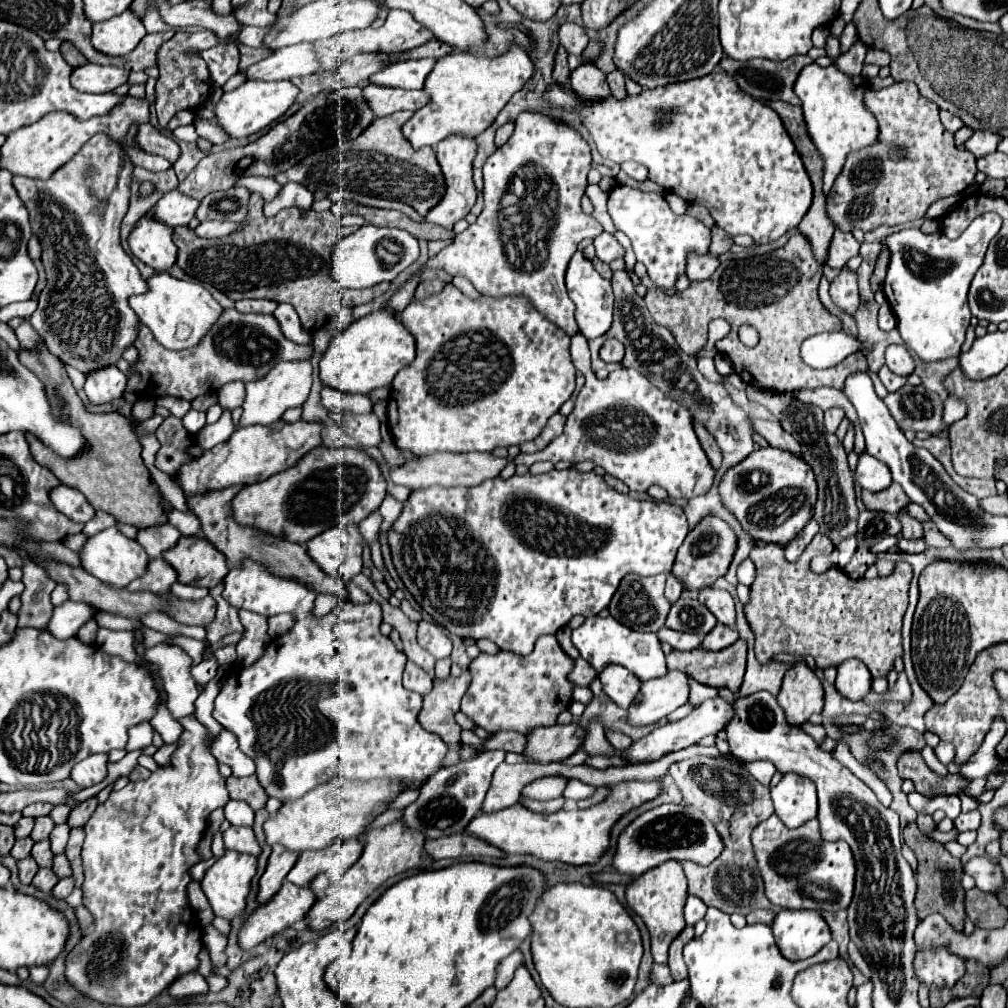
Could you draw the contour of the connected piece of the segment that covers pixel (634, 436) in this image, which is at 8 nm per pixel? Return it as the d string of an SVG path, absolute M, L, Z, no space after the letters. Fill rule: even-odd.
M620 367L602 381L592 371L584 377L586 385L574 401L574 411L566 419L564 433L542 451L518 453L512 459L516 465L524 463L530 467L536 461L592 461L634 491L646 491L656 483L674 499L692 499L712 487L714 469L698 443L692 417L684 407L656 389L636 369Z

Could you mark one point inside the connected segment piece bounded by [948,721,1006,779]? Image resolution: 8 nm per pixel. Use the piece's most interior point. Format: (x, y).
(985, 762)

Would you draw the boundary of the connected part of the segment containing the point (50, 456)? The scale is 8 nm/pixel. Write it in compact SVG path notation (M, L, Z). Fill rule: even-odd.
M44 343L42 349L38 349L38 353L28 353L28 351L30 349L20 349L18 357L22 365L28 367L44 383L46 397L50 397L54 417L66 421L68 425L74 425L76 429L80 429L82 437L86 437L86 449L72 459L64 459L58 457L56 453L50 453L50 449L46 449L42 441L36 441L36 437L30 437L30 433L26 433L26 441L30 445L32 457L40 465L48 467L64 485L78 489L94 509L112 513L122 523L130 523L134 527L166 523L166 515L158 505L156 489L150 487L150 473L140 457L142 451L140 441L132 433L132 425L128 423L128 419L120 413L88 411L80 401L72 385L72 379L66 373L64 361L60 361L60 357L54 357L54 353L50 353L50 349L46 349Z

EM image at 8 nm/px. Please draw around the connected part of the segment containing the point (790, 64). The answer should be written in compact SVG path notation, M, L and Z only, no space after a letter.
M794 55L794 57L786 59L786 61L770 61L770 59L734 61L734 59L730 59L730 57L722 57L720 69L724 69L726 73L730 73L746 93L750 93L750 95L754 95L754 97L758 97L758 99L770 99L770 101L782 99L782 101L786 101L786 103L800 105L800 99L794 95L792 85L794 85L794 81L796 81L798 73L802 71L802 67L808 65L808 63L812 63L812 59L810 59L808 55Z

